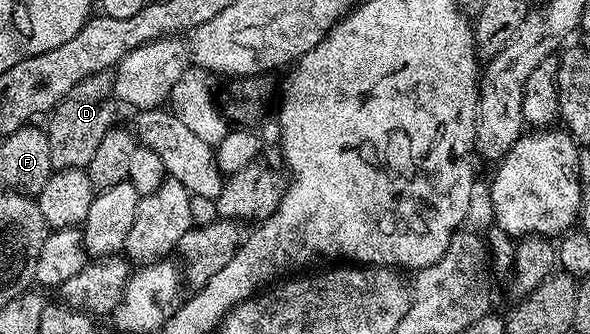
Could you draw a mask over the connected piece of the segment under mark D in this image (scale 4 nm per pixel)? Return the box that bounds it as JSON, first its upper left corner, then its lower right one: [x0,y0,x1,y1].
[46,70,116,168]

